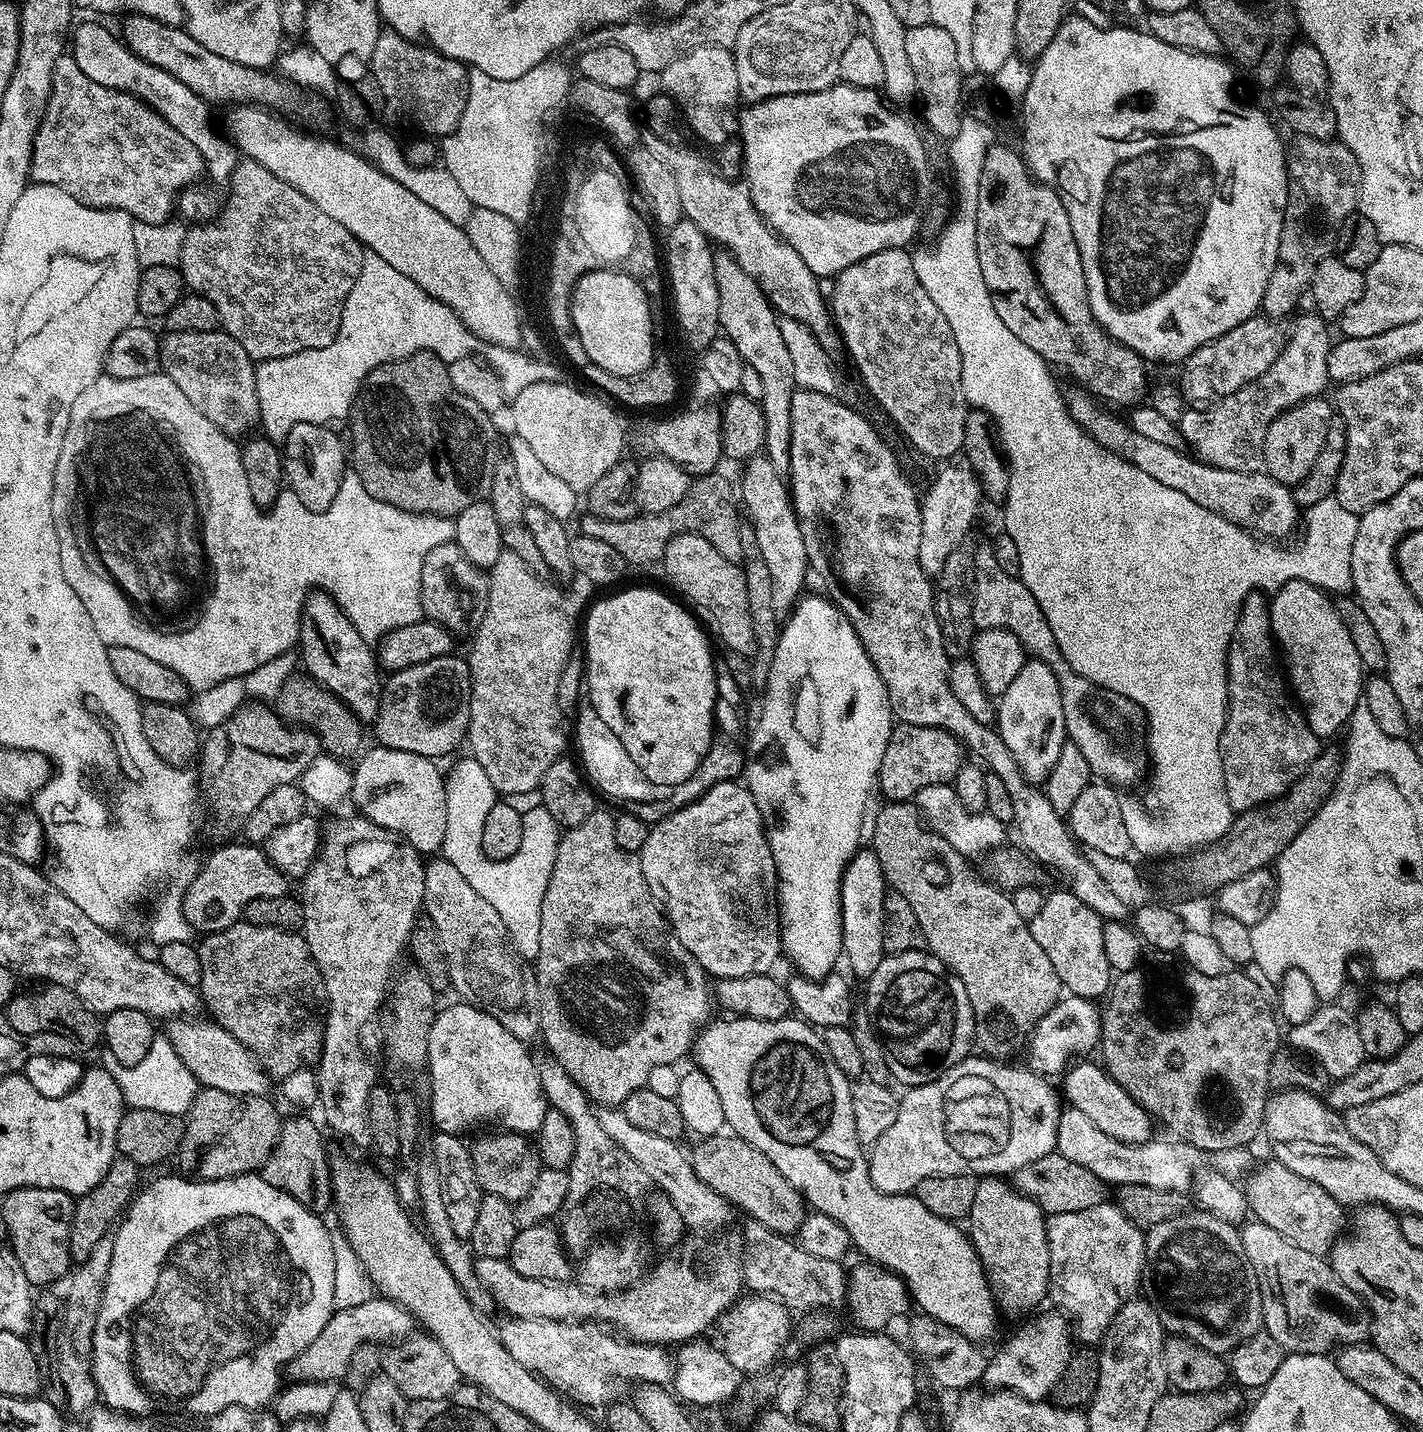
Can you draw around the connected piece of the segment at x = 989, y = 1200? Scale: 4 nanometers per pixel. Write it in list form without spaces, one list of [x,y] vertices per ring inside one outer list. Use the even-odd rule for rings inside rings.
[[[977,1179],[974,1206],[966,1217],[966,1231],[988,1275],[988,1284],[1001,1313],[1020,1316],[1045,1303],[1050,1278],[1050,1246],[1046,1238],[1046,1214],[1007,1179]]]

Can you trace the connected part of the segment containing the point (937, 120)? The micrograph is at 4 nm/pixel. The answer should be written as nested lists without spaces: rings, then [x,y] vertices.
[[[931,22],[922,26],[914,26],[908,29],[906,34],[906,55],[910,58],[910,67],[914,70],[916,79],[916,96],[920,104],[924,107],[924,120],[928,123],[928,128],[937,136],[941,142],[947,142],[958,134],[962,126],[964,116],[962,115],[962,73],[958,66],[958,54],[954,50],[954,41],[950,39],[950,34],[942,30],[942,26]]]

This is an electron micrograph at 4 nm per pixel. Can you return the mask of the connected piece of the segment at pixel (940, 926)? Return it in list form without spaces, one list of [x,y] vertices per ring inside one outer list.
[[[888,802],[883,805],[885,808],[876,816],[876,821],[871,821],[870,832],[872,828],[872,844],[870,851],[878,858],[878,862],[882,862],[882,874],[884,875],[884,883],[891,891],[902,894],[902,898],[906,898],[906,902],[910,902],[910,907],[914,910],[914,914],[918,918],[918,923],[922,926],[922,934],[924,935],[924,943],[927,951],[933,956],[938,957],[943,964],[948,967],[949,972],[962,982],[962,986],[966,986],[966,998],[970,998],[970,1006],[975,1018],[976,1037],[975,1043],[978,1045],[979,1051],[988,1058],[1008,1058],[1012,1051],[1016,1048],[1016,1043],[1027,1037],[1032,1029],[1036,1027],[1036,1023],[1052,1007],[1062,996],[1062,985],[1058,974],[1054,974],[1054,966],[1050,966],[1050,958],[1046,958],[1046,953],[1042,951],[1042,946],[1038,946],[1038,942],[1034,942],[1034,934],[1032,933],[1029,921],[1018,916],[1017,910],[1014,910],[1014,902],[1011,895],[1005,889],[996,887],[991,880],[987,878],[979,878],[975,870],[971,868],[969,857],[958,854],[958,850],[954,850],[954,846],[950,846],[950,842],[946,842],[946,838],[942,838],[938,833],[933,832],[927,827],[917,810],[915,803],[912,802]]]

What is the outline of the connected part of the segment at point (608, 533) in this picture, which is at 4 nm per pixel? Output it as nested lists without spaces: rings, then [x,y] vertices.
[[[714,471],[707,476],[693,479],[686,498],[682,498],[682,502],[678,502],[678,506],[670,510],[645,512],[622,522],[598,518],[591,514],[584,514],[584,517],[581,515],[579,535],[599,538],[601,542],[614,546],[614,550],[622,554],[625,565],[632,566],[652,564],[655,560],[657,563],[674,536],[680,536],[683,532],[693,532],[706,538],[706,542],[710,542],[710,546],[714,546],[714,550],[718,550],[718,554],[722,554],[726,562],[743,565],[746,536],[745,533],[740,533],[742,516],[738,511],[738,496],[734,491],[733,481],[731,484],[726,477],[720,475],[719,471]]]

